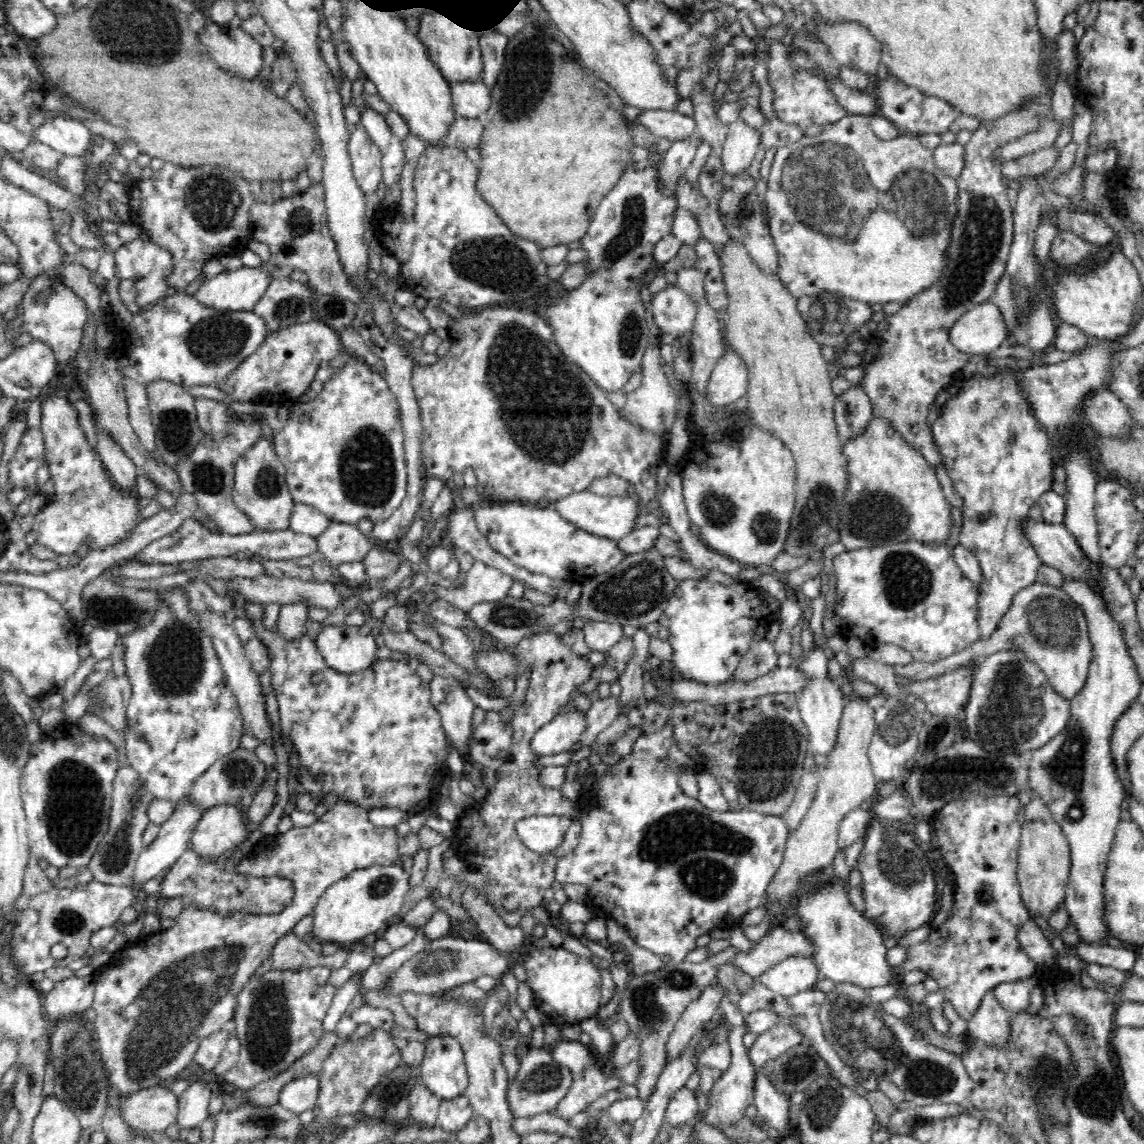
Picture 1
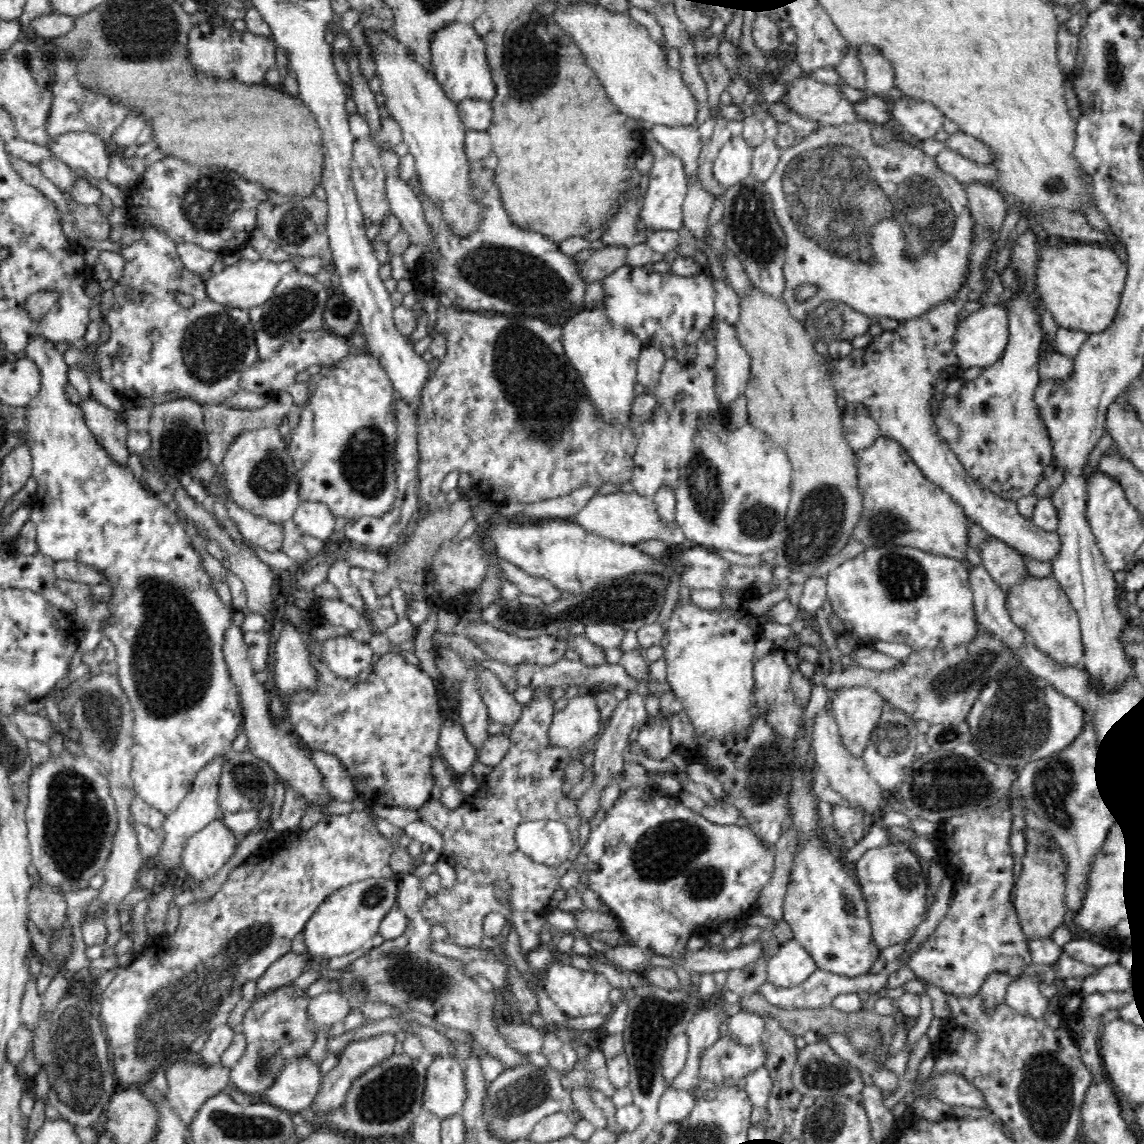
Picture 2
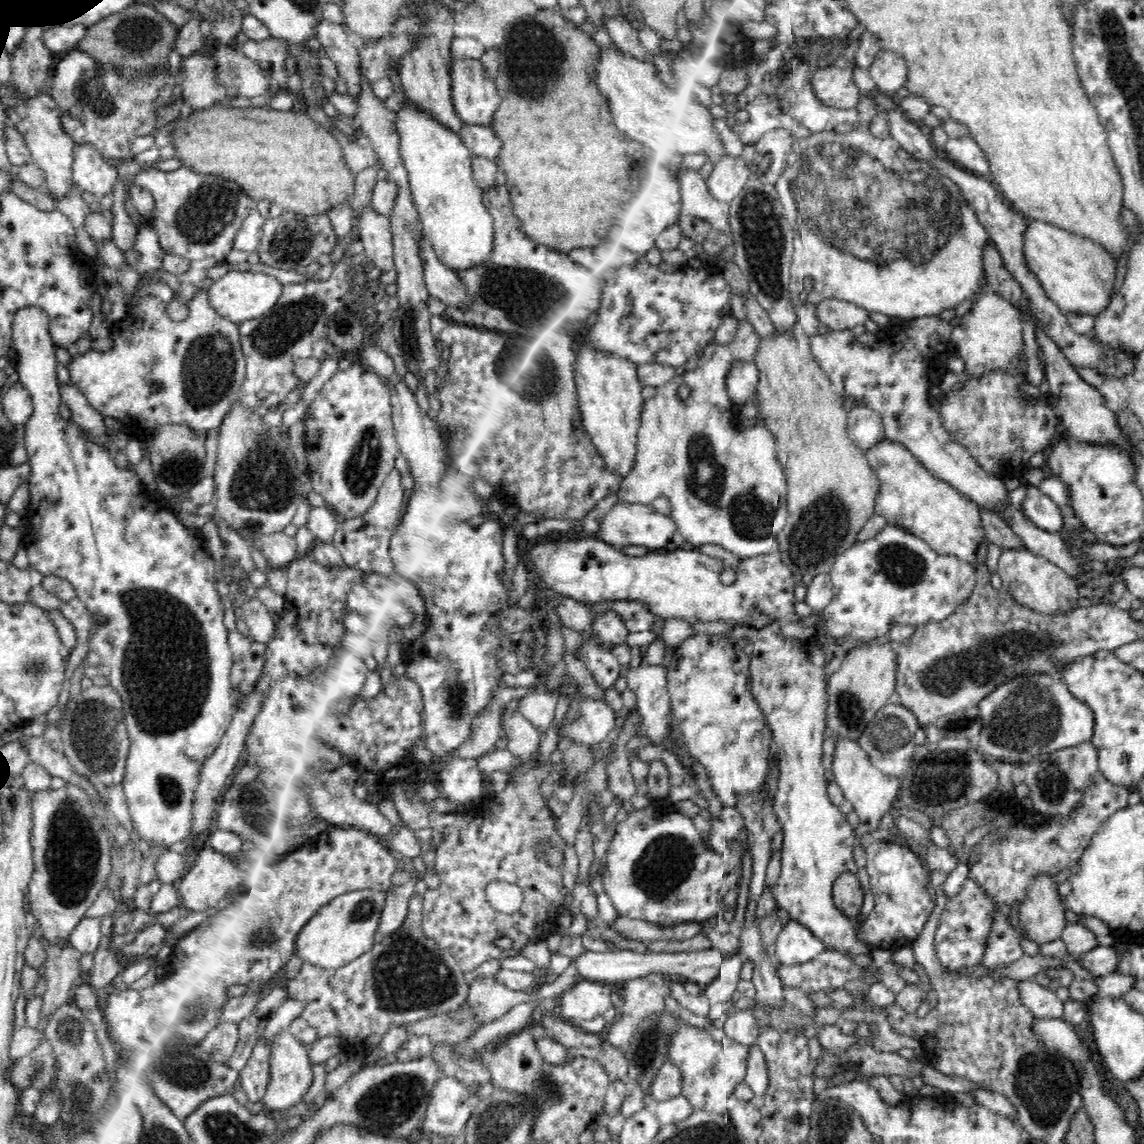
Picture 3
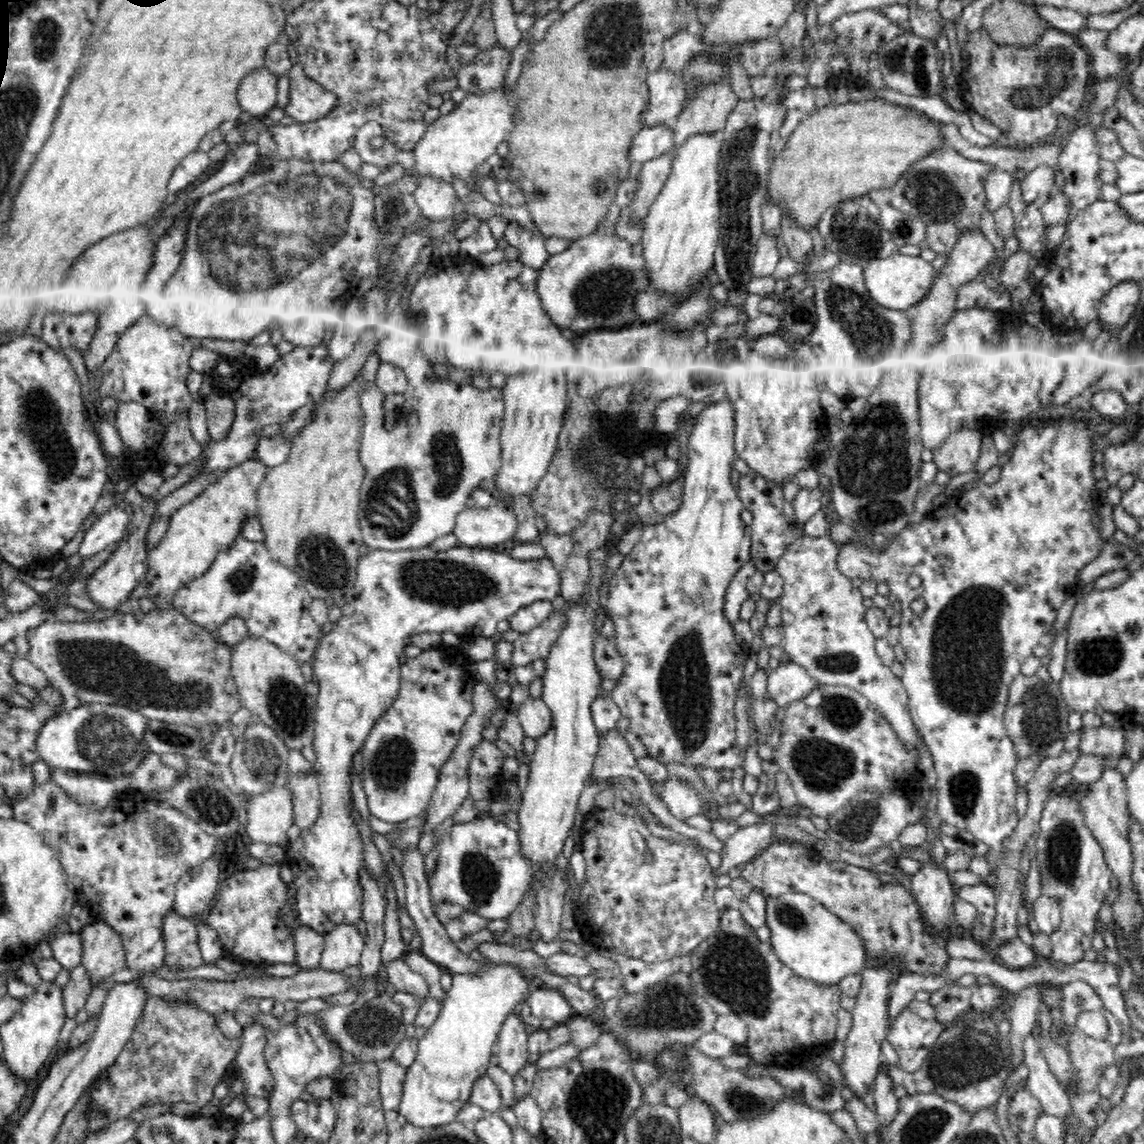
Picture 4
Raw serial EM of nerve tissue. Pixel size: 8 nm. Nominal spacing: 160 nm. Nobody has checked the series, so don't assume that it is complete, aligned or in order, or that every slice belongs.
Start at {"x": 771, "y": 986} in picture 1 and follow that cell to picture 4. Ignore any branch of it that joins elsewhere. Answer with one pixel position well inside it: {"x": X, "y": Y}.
{"x": 342, "y": 947}

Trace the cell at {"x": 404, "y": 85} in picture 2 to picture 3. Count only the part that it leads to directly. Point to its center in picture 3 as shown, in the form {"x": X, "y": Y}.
{"x": 453, "y": 217}

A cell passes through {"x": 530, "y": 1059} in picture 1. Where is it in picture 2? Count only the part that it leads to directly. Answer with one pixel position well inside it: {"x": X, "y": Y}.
{"x": 519, "y": 1099}

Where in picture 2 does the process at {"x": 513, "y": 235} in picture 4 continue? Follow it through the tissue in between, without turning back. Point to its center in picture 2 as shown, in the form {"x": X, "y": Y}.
{"x": 663, "y": 206}

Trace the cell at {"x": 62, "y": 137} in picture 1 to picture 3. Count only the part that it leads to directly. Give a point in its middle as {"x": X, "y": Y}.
{"x": 91, "y": 174}

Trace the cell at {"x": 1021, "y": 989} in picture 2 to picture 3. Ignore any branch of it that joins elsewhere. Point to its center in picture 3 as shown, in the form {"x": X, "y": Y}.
{"x": 1044, "y": 1004}

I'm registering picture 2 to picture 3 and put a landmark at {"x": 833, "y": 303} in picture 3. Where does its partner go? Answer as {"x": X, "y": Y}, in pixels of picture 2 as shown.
{"x": 830, "y": 316}

